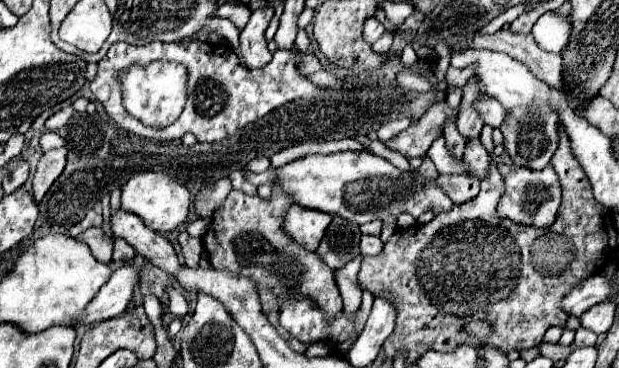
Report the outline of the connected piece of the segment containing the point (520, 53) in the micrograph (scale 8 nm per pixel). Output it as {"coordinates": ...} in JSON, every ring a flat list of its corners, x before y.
{"coordinates":[[499,30,491,36,477,36,471,42,461,42,455,44,451,48,487,48,487,50,495,50,495,52,505,52,511,58,523,62,529,70,533,70,533,74,545,82,549,82,549,86,567,92,567,84,563,80,563,70,561,70,561,56,559,54,551,54,541,50,533,36,527,34,511,34,509,30]]}

